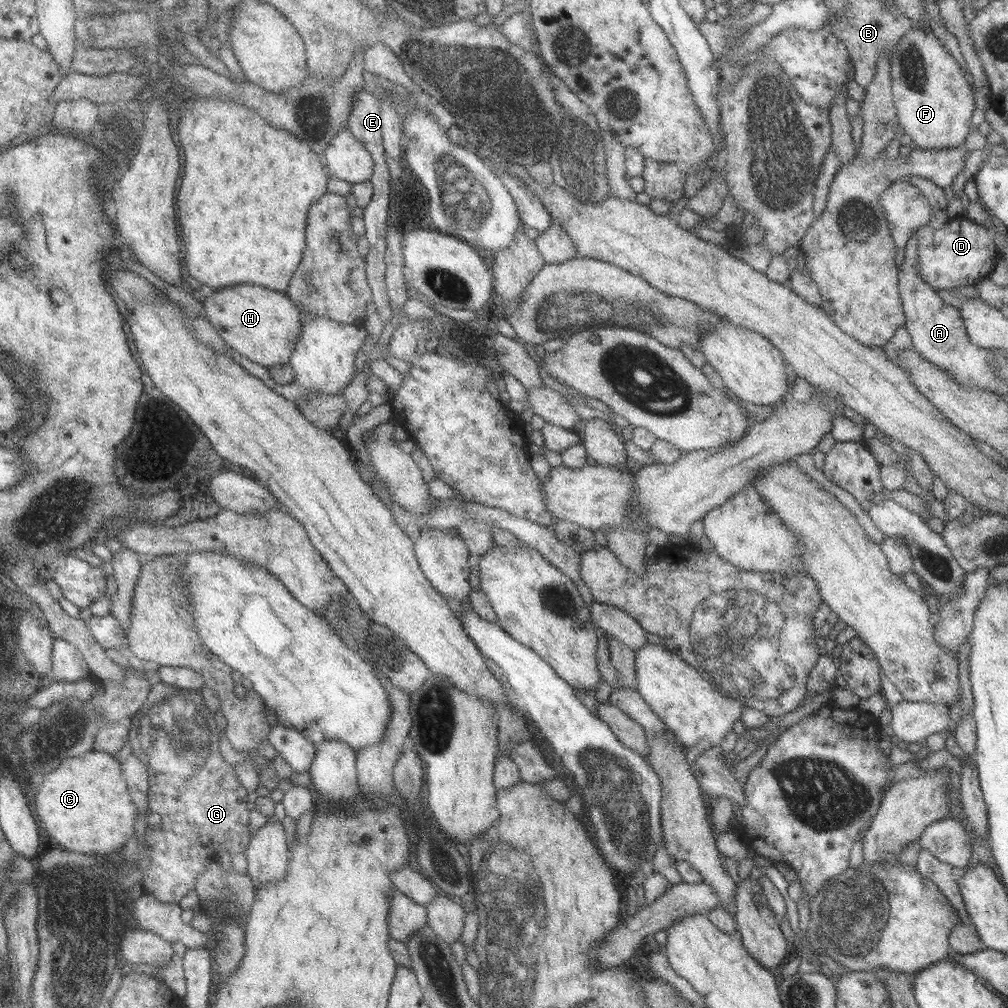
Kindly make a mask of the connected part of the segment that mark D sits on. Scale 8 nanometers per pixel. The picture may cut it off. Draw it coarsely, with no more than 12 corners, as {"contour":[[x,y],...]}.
{"contour":[[961,216],[921,226],[918,266],[936,292],[976,286],[1000,256]]}

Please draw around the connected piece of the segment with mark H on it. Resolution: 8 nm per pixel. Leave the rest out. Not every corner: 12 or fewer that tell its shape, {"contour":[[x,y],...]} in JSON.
{"contour":[[260,284],[206,291],[230,346],[269,369],[291,362],[304,319]]}

